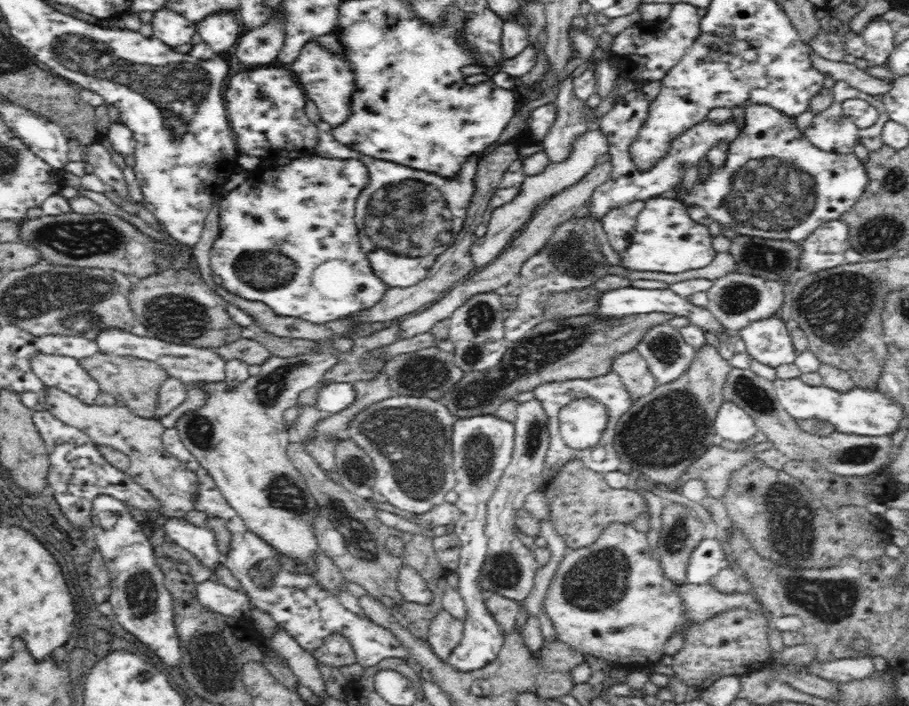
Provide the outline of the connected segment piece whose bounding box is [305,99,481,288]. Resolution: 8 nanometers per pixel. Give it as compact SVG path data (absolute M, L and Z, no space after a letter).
M307 99L305 104L305 113L311 121L314 121L318 129L319 142L312 154L336 159L358 159L366 165L370 172L369 183L366 188L363 188L363 191L360 191L355 204L355 223L359 231L361 248L370 261L374 274L389 287L408 288L423 281L429 274L430 267L435 263L437 256L440 256L440 253L453 244L457 234L464 226L468 204L476 192L476 170L481 156L468 158L460 168L460 172L452 178L434 176L434 174L420 172L420 170L414 170L414 168L408 168L402 164L372 158L372 155L362 154L337 142L331 131L333 126L321 119L316 103L310 99Z

